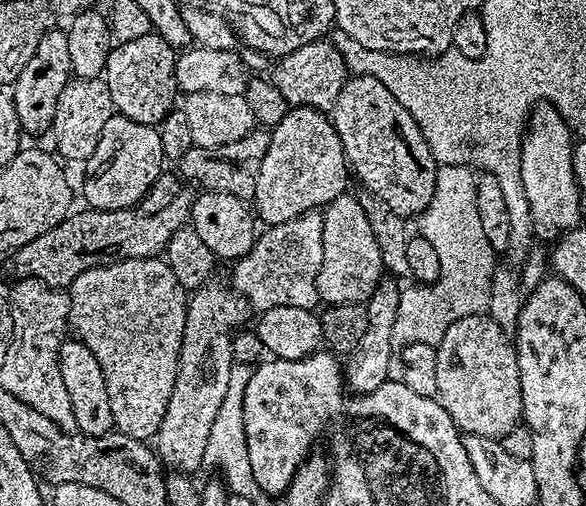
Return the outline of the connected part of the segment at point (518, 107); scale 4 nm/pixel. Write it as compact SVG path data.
M336 40L334 45L344 56L344 62L353 66L356 74L371 74L379 79L379 83L411 111L411 119L419 123L423 139L427 139L427 147L431 147L431 155L438 166L468 165L474 171L484 171L499 179L513 228L507 258L514 267L524 265L534 252L535 226L521 174L521 144L534 105L525 103L523 91L499 81L497 61L487 61L487 55L476 61L467 59L467 55L459 55L459 51L451 47L432 59L422 59L417 55L375 51L354 40L348 40L347 44L341 41Z

